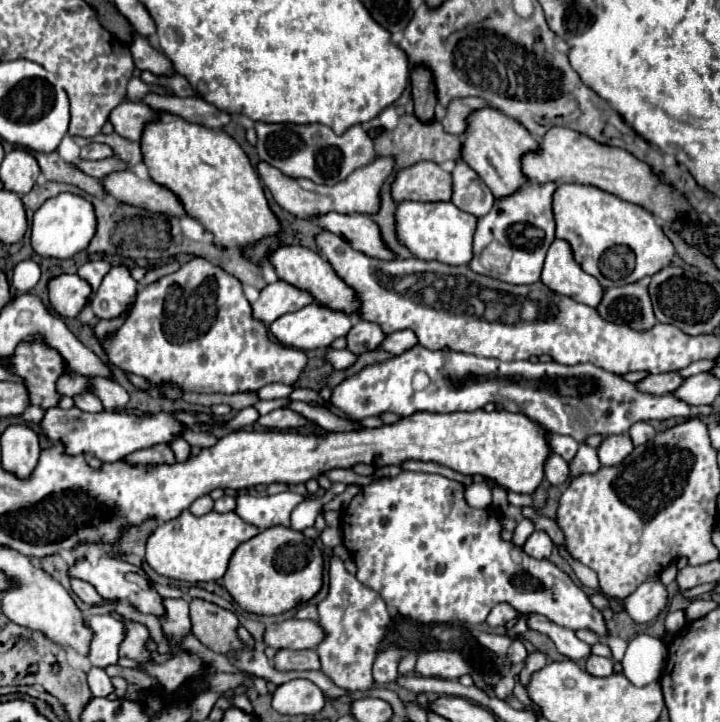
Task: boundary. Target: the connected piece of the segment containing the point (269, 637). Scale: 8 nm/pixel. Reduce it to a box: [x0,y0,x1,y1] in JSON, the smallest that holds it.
[265,619,323,649]

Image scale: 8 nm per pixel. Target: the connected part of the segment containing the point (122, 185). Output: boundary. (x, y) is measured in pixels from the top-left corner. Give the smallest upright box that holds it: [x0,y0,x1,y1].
[101,169,185,217]

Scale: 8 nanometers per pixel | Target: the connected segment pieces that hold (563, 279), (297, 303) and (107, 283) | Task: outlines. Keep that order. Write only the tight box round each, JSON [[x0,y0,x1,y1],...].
[[541,239,603,307],[251,279,315,323],[91,267,137,319]]

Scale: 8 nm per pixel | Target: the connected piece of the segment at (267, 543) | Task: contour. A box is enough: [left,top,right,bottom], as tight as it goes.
[223,527,323,615]

